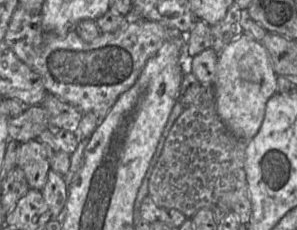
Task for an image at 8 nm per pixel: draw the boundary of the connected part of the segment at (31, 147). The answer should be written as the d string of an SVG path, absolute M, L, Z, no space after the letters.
M38 140L18 144L16 166L24 172L29 188L42 191L50 166L45 150Z

